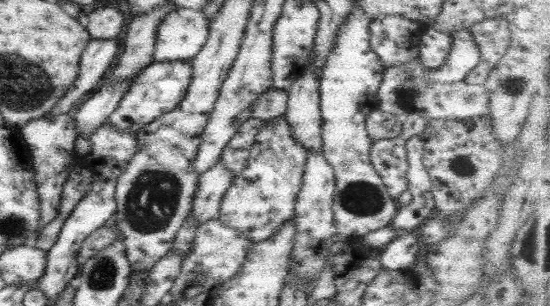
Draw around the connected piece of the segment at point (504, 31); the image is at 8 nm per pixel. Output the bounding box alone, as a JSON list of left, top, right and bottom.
[464,16,510,85]

